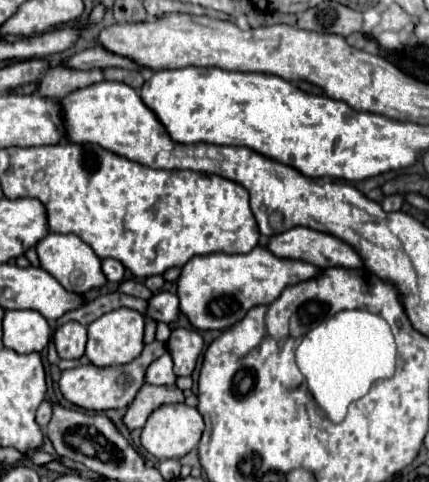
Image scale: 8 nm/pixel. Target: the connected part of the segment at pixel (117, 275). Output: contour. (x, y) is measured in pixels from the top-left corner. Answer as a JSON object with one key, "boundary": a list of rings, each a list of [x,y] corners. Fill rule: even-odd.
{"boundary":[[[104,259],[102,261],[102,269],[104,269],[104,275],[108,277],[108,281],[114,281],[114,283],[120,283],[126,275],[126,269],[120,261],[116,259]]]}

